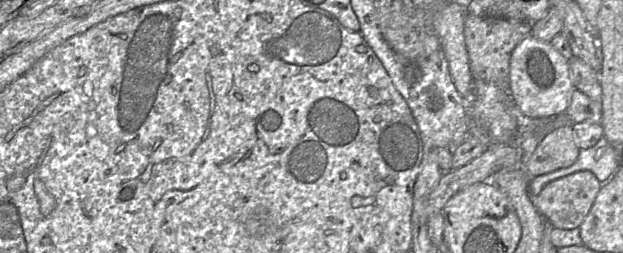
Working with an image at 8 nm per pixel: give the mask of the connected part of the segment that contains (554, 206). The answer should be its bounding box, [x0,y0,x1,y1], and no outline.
[532,171,602,229]

